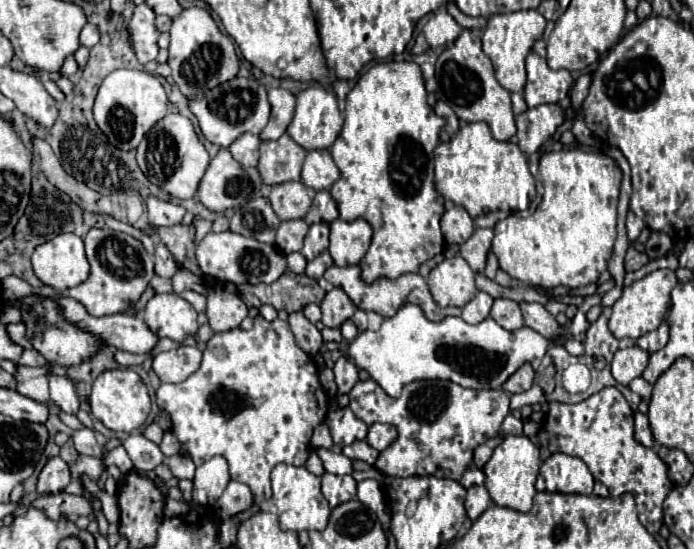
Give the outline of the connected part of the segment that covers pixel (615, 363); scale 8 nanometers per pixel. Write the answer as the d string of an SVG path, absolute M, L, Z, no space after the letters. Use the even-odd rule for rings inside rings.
M638 346L620 348L612 360L612 376L616 378L618 384L626 386L636 376L642 376L644 368L648 366L648 358L650 358L650 354Z

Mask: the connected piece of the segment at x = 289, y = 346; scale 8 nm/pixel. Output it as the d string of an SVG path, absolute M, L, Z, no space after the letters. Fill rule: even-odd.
M256 316L256 318L254 318L254 328L248 330L248 332L242 330L242 328L234 328L234 330L228 330L228 332L218 332L218 334L214 334L214 336L208 340L208 344L206 344L206 350L204 350L204 358L202 358L200 368L198 368L194 374L190 374L190 376L188 376L184 382L180 382L180 384L160 384L160 388L156 390L156 404L158 404L162 410L166 410L166 412L170 414L170 418L172 418L172 432L174 432L176 438L180 440L182 452L186 452L186 454L194 460L196 466L200 466L202 462L210 460L210 458L216 456L216 454L224 456L224 458L228 460L228 464L230 464L230 476L232 476L232 480L246 484L246 486L252 490L256 504L260 504L262 500L268 500L268 498L272 496L272 492L270 492L270 472L272 472L272 468L274 468L276 464L284 462L284 464L292 464L292 466L304 466L306 458L310 456L312 430L314 430L314 426L318 426L318 424L326 418L326 412L328 412L328 396L326 396L326 392L324 392L322 386L320 386L318 368L316 368L312 356L308 356L304 350L300 350L300 348L296 346L294 334L292 334L288 322L278 320L278 318L276 318L274 322L266 322L262 316Z

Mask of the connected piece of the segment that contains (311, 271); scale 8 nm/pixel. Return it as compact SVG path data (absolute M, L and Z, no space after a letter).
M322 252L320 256L316 256L314 260L310 260L308 262L308 266L306 266L306 276L310 276L310 278L322 278L322 274L324 274L324 270L326 268L330 268L334 264L334 260L330 258L330 254L328 252Z

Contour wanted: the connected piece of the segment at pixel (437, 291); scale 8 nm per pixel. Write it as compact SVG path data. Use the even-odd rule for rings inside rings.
M454 256L454 258L446 258L438 266L434 266L426 282L434 296L434 302L440 308L446 308L446 306L462 308L476 294L474 276L476 274L468 266L468 262L460 256Z

